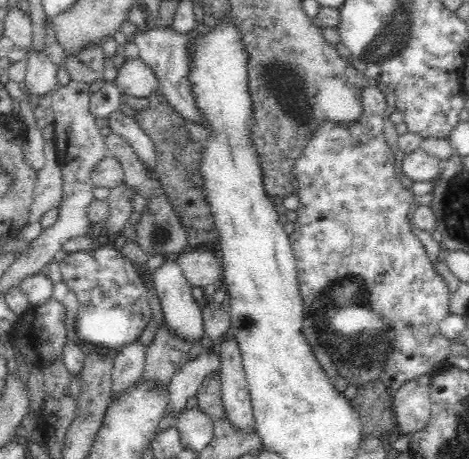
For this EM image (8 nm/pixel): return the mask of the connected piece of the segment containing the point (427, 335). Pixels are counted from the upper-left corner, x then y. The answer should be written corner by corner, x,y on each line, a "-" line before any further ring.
368,85
360,93
362,113
354,123
342,127
333,121
322,121
318,125
318,129
314,131
308,145
303,149
302,157
298,158
296,165
294,165
294,182
298,189
297,195
300,201
296,210
298,218
295,229
293,233
290,233
289,241
295,255
299,291
301,292
303,310
305,311
302,326
303,335
313,349
321,368
331,379
342,375
349,384
357,387
372,381
372,379
383,378
385,384
393,392
407,381
415,380
417,377
436,371
440,366
445,365
445,360
452,351
450,350
451,343
449,339
441,334
439,328
440,322
451,314
451,294
442,275
434,268
435,261
430,260
424,245
411,231
408,211
410,211
410,205
414,203
416,197
410,189
405,189
399,183
397,170
395,169
396,159
383,136
385,115
389,112
388,105
391,103
390,98
390,93
381,85

